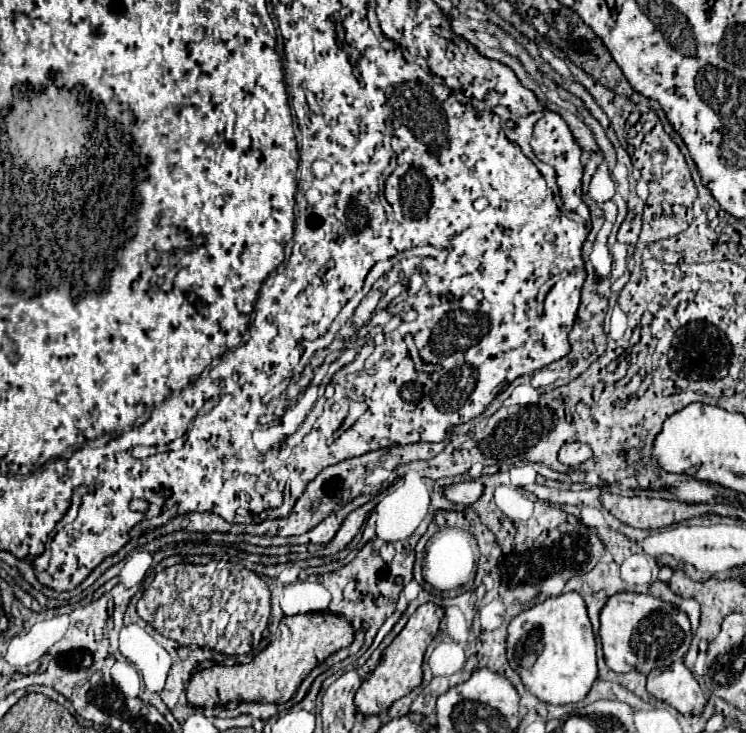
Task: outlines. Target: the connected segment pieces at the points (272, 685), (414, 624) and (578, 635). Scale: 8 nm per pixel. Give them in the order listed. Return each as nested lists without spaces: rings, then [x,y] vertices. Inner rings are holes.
[[[297,614],[285,616],[279,624],[279,630],[273,642],[263,648],[251,664],[223,666],[215,664],[213,668],[199,670],[191,676],[187,686],[187,700],[195,708],[213,708],[227,704],[231,700],[253,700],[253,702],[287,702],[303,682],[303,678],[321,664],[333,652],[347,648],[355,638],[351,624],[335,614]]]
[[[427,602],[415,610],[415,614],[409,618],[405,628],[401,630],[401,634],[383,650],[383,656],[381,656],[381,662],[377,664],[377,668],[371,672],[371,676],[357,690],[355,706],[359,708],[359,712],[363,712],[365,716],[381,714],[395,700],[409,694],[413,688],[417,688],[421,684],[421,680],[423,680],[423,668],[421,668],[423,654],[439,630],[441,616],[443,616],[443,610],[431,602]]]
[[[565,592],[553,598],[547,598],[529,610],[523,610],[517,614],[509,624],[509,636],[507,636],[507,656],[511,656],[513,670],[519,672],[523,684],[531,694],[535,694],[545,704],[575,704],[587,696],[593,682],[597,680],[597,658],[595,658],[595,634],[591,630],[591,622],[587,616],[585,602],[581,594],[577,592]],[[519,656],[537,656],[531,666],[523,666],[519,662]]]

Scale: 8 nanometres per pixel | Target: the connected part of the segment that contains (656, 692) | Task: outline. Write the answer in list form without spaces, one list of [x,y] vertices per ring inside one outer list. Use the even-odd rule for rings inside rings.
[[[675,662],[667,668],[657,668],[647,676],[647,690],[657,698],[673,706],[683,716],[701,714],[707,696],[699,682],[683,662]]]

